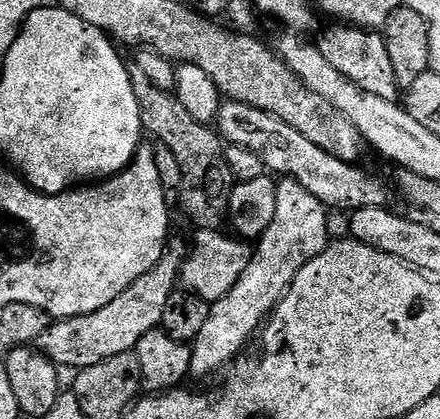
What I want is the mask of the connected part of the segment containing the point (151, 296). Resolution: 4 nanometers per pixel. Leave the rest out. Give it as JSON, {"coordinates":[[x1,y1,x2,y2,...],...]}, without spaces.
{"coordinates":[[166,253,160,263,154,265,154,269,138,277,138,281,134,281,126,293,114,297,110,305,102,305,102,309,94,313,53,322,46,333,42,333,39,350,60,369,83,369,98,365,98,361,110,361,110,357,118,357,118,353,135,351,138,341,142,341,146,333,161,326,162,313,166,313,166,301,170,301,173,291,177,290,181,271,181,256]]}

